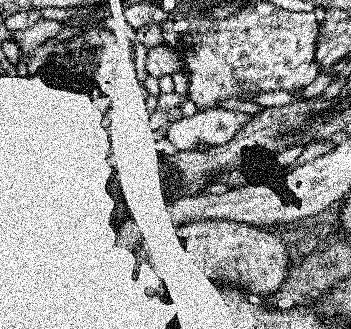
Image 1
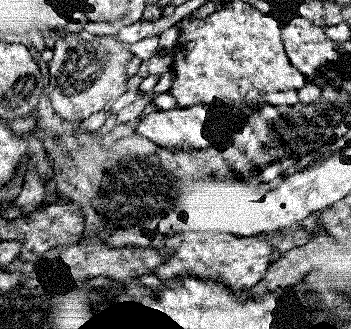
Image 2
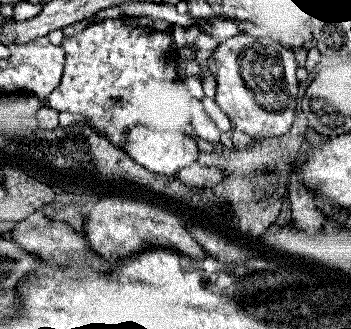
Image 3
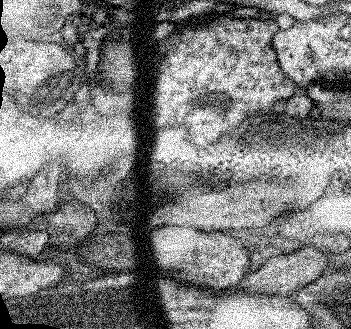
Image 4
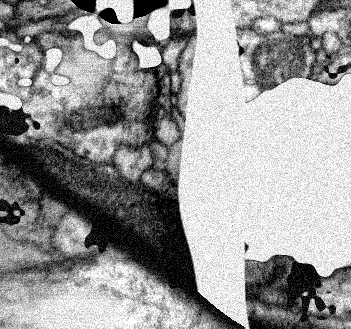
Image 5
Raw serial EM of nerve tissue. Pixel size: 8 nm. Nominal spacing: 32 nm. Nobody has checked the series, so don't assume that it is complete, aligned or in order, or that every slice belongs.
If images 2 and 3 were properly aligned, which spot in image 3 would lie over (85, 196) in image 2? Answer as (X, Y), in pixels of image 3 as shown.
(255, 224)

